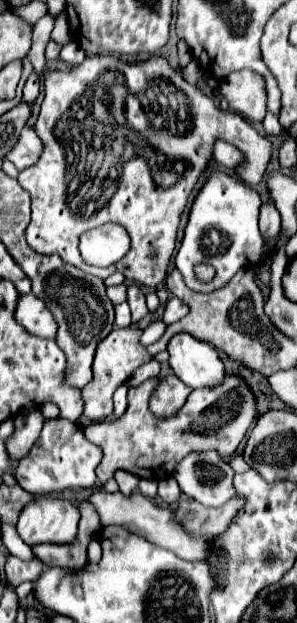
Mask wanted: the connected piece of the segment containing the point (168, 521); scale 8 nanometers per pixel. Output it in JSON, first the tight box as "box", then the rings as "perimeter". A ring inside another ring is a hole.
{"box":[70,488,210,560],"perimeter":[[[100,488],[100,490],[94,490],[92,494],[88,494],[86,498],[70,498],[70,502],[92,504],[104,526],[122,526],[128,532],[134,532],[134,534],[150,540],[152,544],[172,550],[174,554],[178,554],[184,560],[202,560],[204,552],[208,550],[208,544],[210,544],[210,540],[192,540],[192,536],[184,536],[184,532],[180,532],[180,528],[176,528],[172,524],[172,512],[168,508],[156,506],[150,498],[146,498],[140,492],[132,492],[130,496],[124,496],[122,492],[110,494]]]}

